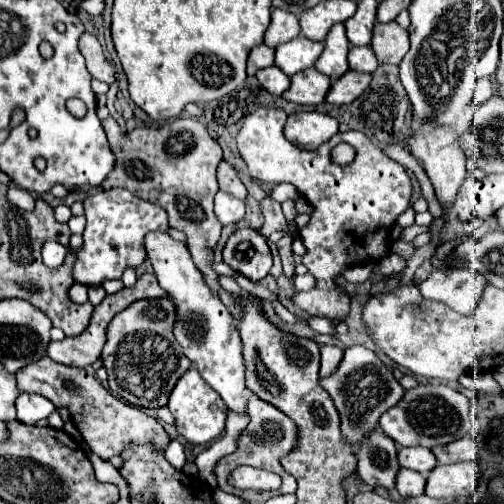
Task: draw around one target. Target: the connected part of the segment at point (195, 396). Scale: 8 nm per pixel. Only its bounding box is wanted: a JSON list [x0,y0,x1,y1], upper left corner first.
[168,366,226,444]

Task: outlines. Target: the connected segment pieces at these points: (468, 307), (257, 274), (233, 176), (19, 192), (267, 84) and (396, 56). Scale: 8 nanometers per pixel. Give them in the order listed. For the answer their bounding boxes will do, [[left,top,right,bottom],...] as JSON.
[[420,268,486,314],[222,228,272,282],[218,162,248,200],[6,184,36,212],[256,66,290,96],[372,22,410,64]]

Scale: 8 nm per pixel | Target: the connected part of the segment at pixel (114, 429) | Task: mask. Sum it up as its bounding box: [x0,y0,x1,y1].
[16,356,170,460]

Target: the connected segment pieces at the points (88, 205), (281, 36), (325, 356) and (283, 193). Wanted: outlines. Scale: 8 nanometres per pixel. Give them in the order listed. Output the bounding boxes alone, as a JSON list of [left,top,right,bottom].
[[42,188,170,286],[264,10,300,48],[320,346,342,376],[268,184,300,202]]

